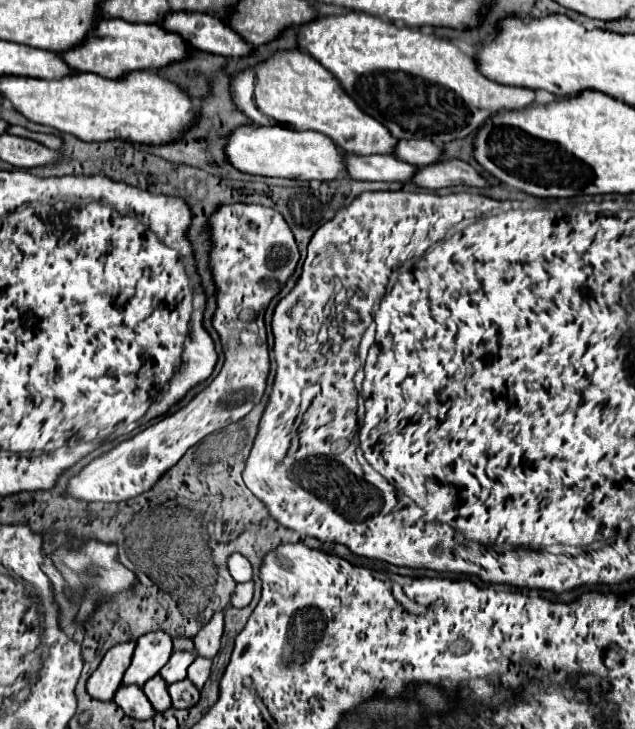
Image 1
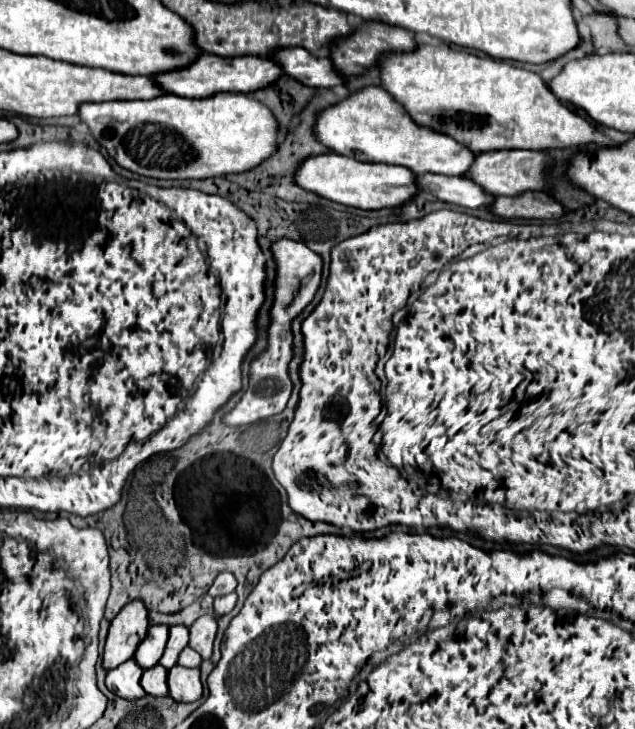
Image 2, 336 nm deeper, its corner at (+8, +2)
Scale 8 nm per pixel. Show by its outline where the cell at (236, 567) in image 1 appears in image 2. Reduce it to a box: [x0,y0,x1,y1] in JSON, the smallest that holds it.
[208,572,236,596]

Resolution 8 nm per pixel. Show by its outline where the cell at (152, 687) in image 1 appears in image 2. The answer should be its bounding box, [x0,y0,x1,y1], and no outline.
[140,664,168,696]

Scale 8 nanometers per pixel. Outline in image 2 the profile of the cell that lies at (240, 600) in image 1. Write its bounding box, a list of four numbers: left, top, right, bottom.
[214,592,236,616]

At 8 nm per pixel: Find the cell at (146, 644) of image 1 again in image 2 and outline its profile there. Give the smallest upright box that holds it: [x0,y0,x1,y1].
[134,624,168,670]

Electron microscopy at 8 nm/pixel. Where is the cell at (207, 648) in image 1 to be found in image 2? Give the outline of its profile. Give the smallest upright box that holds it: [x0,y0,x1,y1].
[190,614,218,660]

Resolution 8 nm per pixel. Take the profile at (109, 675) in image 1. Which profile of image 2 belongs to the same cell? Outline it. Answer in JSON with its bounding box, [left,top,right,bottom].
[104,600,148,670]

